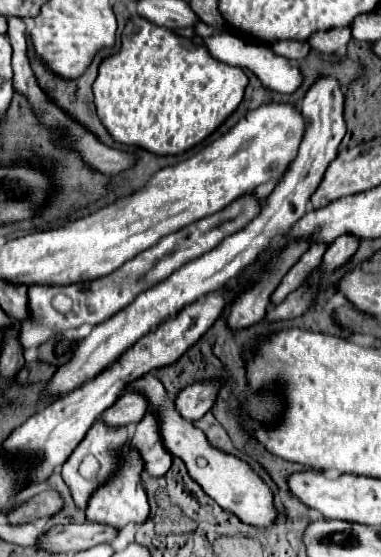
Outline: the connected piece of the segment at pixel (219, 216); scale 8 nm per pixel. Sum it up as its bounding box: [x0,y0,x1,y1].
[19,195,265,349]

